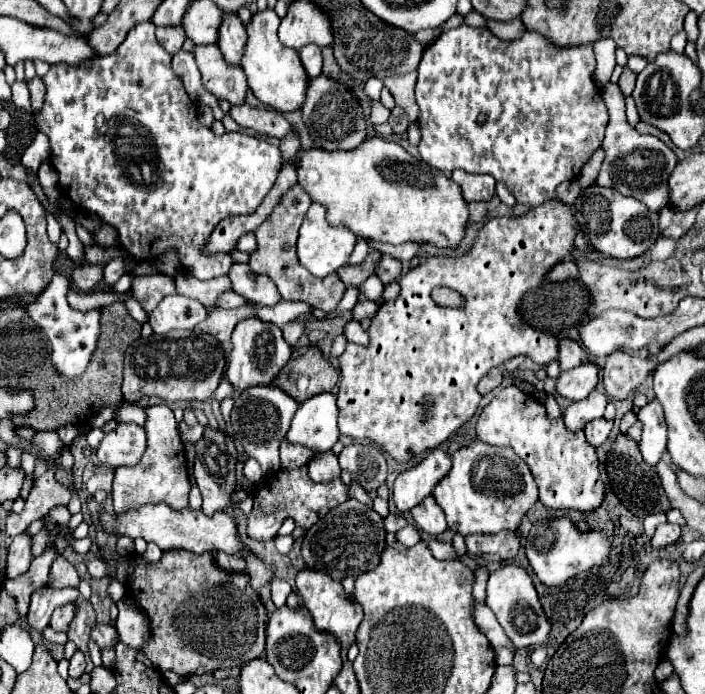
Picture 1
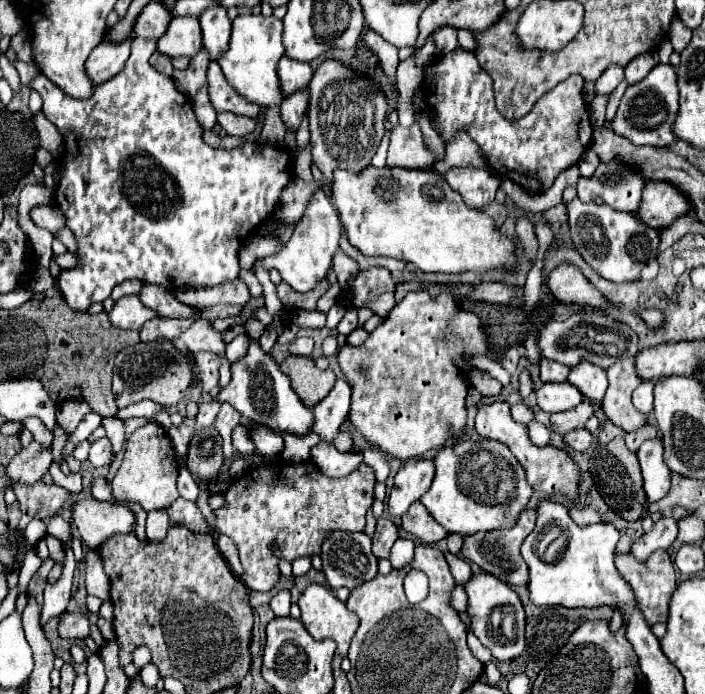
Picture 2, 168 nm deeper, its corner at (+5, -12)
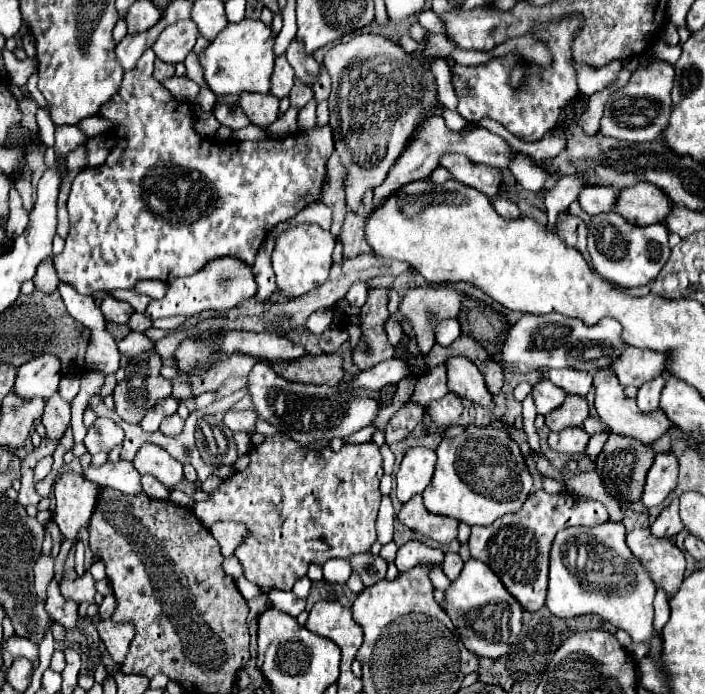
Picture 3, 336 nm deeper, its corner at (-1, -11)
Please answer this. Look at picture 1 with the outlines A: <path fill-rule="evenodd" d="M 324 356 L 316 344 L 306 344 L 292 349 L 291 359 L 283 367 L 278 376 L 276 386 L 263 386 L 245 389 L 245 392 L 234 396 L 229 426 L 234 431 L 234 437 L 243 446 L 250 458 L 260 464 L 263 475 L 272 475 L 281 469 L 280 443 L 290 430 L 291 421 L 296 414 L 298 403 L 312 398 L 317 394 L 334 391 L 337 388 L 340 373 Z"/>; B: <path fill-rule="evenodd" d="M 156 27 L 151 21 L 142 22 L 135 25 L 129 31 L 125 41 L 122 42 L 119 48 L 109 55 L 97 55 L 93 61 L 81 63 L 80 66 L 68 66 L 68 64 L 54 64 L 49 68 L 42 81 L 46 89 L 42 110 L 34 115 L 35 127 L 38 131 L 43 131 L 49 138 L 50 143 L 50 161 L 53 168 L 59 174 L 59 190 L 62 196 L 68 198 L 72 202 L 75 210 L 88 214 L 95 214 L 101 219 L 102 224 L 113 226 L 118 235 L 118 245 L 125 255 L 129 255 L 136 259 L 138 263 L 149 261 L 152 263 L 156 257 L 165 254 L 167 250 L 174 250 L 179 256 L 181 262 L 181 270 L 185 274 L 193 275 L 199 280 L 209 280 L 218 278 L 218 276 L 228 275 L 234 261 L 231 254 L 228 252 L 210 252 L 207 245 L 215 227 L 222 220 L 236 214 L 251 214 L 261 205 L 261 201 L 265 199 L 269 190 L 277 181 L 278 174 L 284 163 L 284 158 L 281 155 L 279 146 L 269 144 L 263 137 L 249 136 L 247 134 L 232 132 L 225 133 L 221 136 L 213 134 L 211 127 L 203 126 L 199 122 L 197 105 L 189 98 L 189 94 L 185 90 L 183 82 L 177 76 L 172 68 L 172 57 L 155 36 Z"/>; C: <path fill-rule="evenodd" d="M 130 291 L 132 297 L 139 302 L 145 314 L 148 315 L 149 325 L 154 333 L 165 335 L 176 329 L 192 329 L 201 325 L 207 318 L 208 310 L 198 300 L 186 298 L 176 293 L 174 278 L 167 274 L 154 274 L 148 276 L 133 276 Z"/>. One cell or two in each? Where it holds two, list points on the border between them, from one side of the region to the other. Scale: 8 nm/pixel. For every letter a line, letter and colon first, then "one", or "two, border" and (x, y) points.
A: two, border (275, 386), (280, 387), (297, 403)
B: one
C: two, border (175, 293), (167, 295), (149, 315)

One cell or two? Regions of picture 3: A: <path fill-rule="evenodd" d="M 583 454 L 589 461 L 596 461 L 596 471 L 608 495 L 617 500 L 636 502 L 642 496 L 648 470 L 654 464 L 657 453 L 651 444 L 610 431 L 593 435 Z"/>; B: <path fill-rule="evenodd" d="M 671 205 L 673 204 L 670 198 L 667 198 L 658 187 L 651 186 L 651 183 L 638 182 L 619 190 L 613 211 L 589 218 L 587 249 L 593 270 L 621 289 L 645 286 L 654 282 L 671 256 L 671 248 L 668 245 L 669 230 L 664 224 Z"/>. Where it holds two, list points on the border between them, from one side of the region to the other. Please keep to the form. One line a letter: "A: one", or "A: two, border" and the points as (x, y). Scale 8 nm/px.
A: two, border (609, 432), (603, 447), (595, 459)
B: two, border (613, 210), (631, 224), (663, 223)

